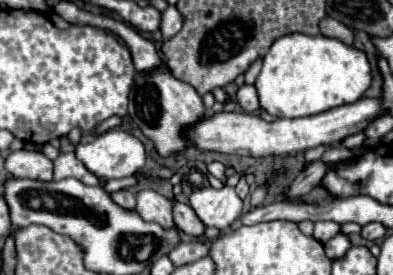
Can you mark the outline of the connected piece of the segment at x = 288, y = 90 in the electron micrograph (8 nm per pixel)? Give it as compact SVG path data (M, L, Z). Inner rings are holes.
M288 33L276 39L270 51L264 55L262 71L254 83L260 99L260 107L274 117L308 117L324 113L332 107L354 103L362 97L362 93L370 87L370 65L362 51L344 45L342 41L324 37L324 35L304 35L304 33Z

